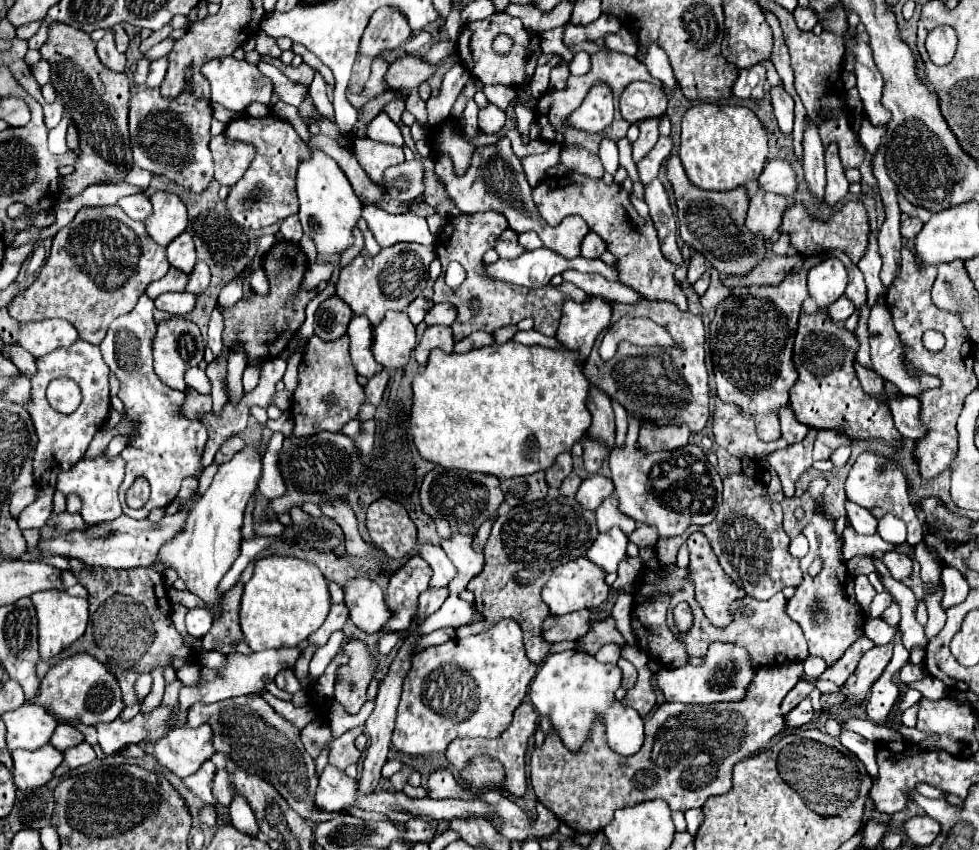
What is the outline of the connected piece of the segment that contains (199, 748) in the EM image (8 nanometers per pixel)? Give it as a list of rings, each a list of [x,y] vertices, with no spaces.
[[[207,723],[199,727],[173,729],[155,743],[155,757],[161,767],[171,769],[175,775],[185,779],[217,753],[211,737],[213,731]]]

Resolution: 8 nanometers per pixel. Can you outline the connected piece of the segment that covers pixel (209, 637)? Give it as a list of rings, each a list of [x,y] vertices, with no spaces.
[[[237,583],[233,589],[223,593],[221,597],[221,613],[215,617],[213,627],[203,637],[203,651],[219,651],[219,653],[251,653],[249,645],[245,645],[239,621],[237,621],[237,609],[241,603],[243,585]]]

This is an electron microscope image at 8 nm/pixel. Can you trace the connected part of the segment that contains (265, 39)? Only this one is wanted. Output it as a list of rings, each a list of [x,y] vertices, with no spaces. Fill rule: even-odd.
[[[263,31],[255,33],[255,51],[259,51],[261,55],[269,55],[269,57],[279,57],[281,55],[281,49],[277,47],[275,39],[271,39]]]

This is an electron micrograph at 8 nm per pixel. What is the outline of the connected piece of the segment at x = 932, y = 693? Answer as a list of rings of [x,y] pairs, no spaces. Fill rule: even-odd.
[[[927,675],[923,677],[921,681],[913,681],[913,683],[907,683],[903,687],[909,687],[909,689],[917,689],[925,699],[941,699],[943,695],[947,695],[947,687],[943,685],[943,681]]]

